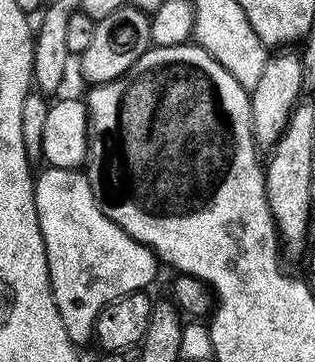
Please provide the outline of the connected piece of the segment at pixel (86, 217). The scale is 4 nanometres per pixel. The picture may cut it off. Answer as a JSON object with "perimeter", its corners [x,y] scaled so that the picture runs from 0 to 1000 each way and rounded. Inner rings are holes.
{"perimeter":[[[248,467],[140,472],[111,492],[111,561],[143,663],[168,829],[225,942],[286,948],[321,851],[390,812],[463,804],[467,787],[502,762],[511,727],[479,682],[410,652],[410,641],[333,597],[276,506],[273,478]]]}

